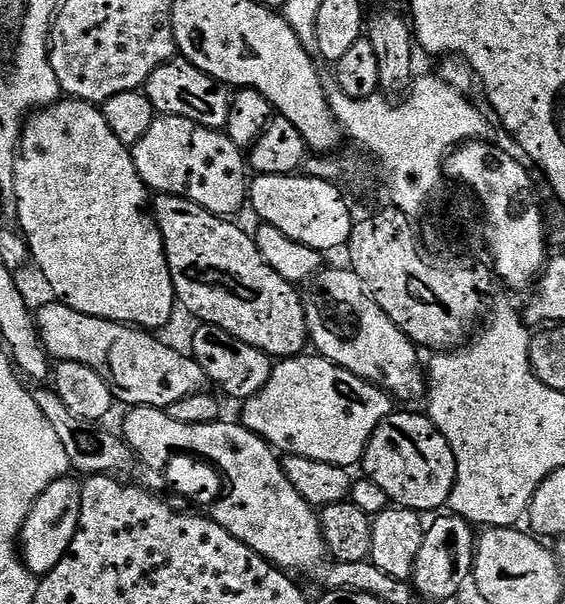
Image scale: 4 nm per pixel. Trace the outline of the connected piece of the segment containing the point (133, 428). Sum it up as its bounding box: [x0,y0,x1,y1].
[122,407,328,573]

